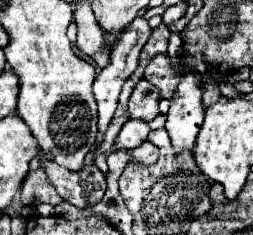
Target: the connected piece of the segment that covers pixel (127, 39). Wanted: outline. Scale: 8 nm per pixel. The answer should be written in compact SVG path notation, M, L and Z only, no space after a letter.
M137 16L117 38L117 42L113 44L113 50L111 50L111 64L107 68L103 68L95 82L93 82L93 94L95 94L95 100L97 100L97 106L99 106L99 134L97 134L97 146L101 144L103 140L103 134L113 118L113 112L117 108L117 100L119 100L119 94L121 94L121 88L125 84L125 80L135 72L137 64L139 64L139 54L147 42L147 38L151 36L151 26L149 22L143 18L143 16Z

